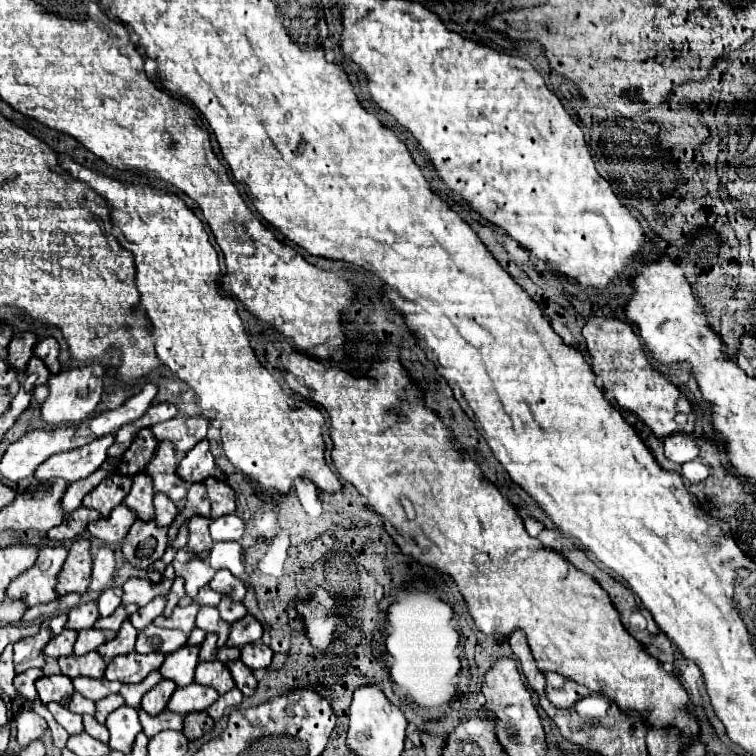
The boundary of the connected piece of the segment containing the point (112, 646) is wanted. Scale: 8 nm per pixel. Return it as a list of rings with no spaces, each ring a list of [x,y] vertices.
[[[126,620],[126,622],[122,624],[122,628],[118,630],[116,638],[114,638],[112,642],[106,642],[104,646],[100,646],[98,654],[100,654],[106,662],[110,662],[112,658],[116,658],[116,656],[120,656],[120,654],[130,654],[130,652],[134,652],[134,642],[136,642],[136,630],[134,630],[134,626]]]

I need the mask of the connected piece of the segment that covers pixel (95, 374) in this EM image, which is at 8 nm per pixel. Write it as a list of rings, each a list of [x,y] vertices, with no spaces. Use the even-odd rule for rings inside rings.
[[[90,365],[64,370],[64,372],[60,372],[60,374],[50,376],[50,380],[48,380],[50,394],[48,394],[48,398],[44,400],[44,404],[42,404],[42,410],[40,410],[42,414],[40,414],[40,418],[42,418],[44,422],[48,422],[50,426],[78,424],[78,422],[90,418],[92,412],[96,410],[98,402],[100,402],[100,396],[102,396],[104,392],[102,379],[105,373],[106,368],[104,366]]]

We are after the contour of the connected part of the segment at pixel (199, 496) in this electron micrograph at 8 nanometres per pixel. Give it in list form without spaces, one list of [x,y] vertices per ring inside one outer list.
[[[192,484],[188,486],[188,494],[186,494],[186,506],[178,512],[178,516],[174,518],[174,522],[168,528],[168,540],[172,542],[178,534],[178,528],[182,524],[186,524],[192,516],[210,516],[210,502],[204,490],[204,484]]]

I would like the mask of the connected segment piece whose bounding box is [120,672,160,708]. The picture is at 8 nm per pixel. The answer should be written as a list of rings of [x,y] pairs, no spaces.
[[[152,672],[148,674],[148,678],[144,682],[138,682],[138,684],[122,684],[120,688],[120,694],[126,698],[126,704],[130,704],[132,708],[138,708],[140,706],[140,700],[142,696],[160,682],[160,674],[158,672]]]

